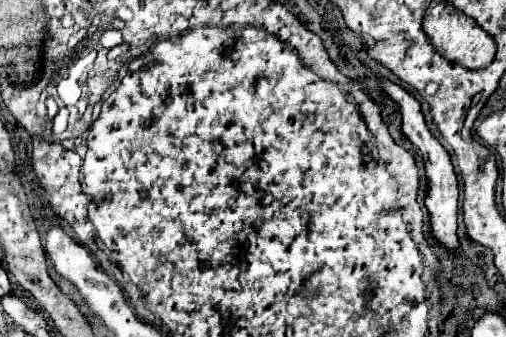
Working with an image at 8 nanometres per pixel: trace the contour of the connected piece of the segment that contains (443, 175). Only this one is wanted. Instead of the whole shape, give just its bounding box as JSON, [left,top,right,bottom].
[376,77,458,251]

